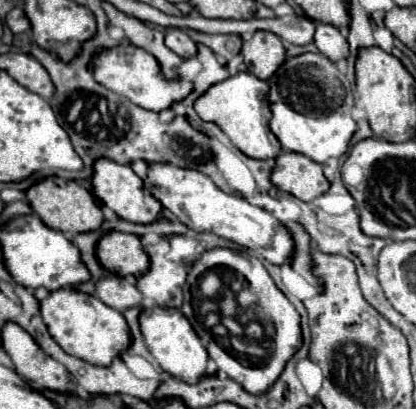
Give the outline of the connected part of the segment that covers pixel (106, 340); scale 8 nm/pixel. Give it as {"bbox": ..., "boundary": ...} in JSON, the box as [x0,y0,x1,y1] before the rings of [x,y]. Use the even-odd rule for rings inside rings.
{"bbox":[41,289,129,367],"boundary":[[[59,289],[49,293],[49,297],[41,301],[41,313],[51,337],[63,347],[63,351],[87,363],[109,367],[111,361],[119,357],[127,347],[129,327],[123,313],[107,307],[95,295],[85,295],[77,289]]]}

